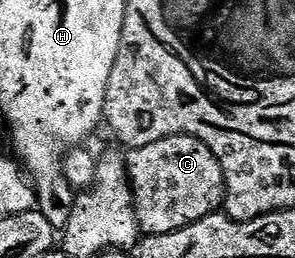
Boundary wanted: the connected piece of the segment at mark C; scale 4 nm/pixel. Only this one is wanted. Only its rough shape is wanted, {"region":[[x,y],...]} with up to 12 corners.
{"region":[[195,137],[125,154],[143,234],[219,212],[226,180]]}

